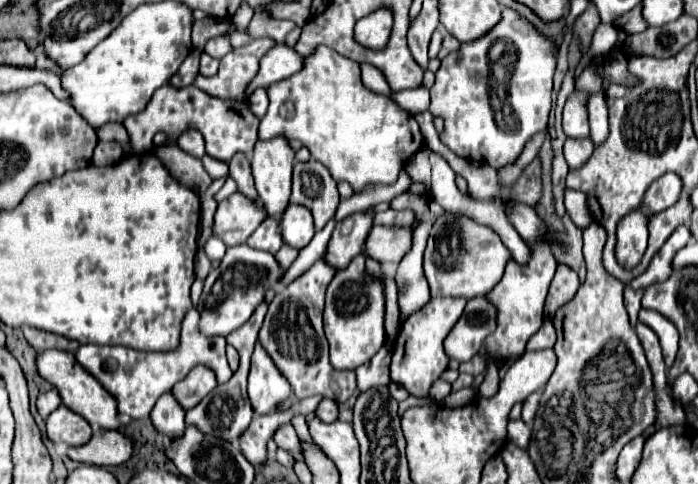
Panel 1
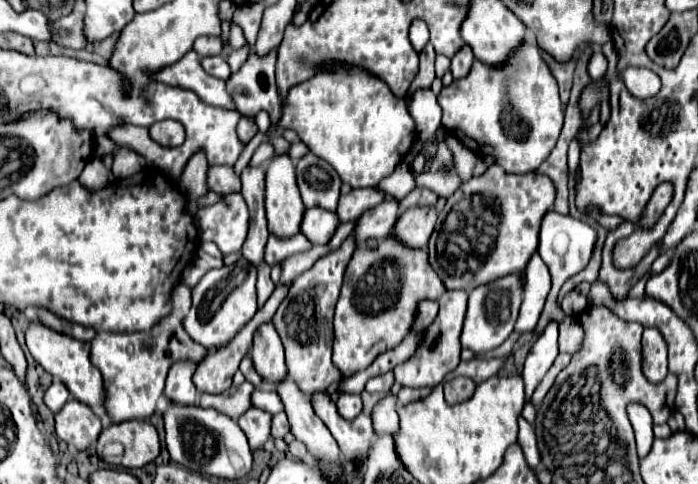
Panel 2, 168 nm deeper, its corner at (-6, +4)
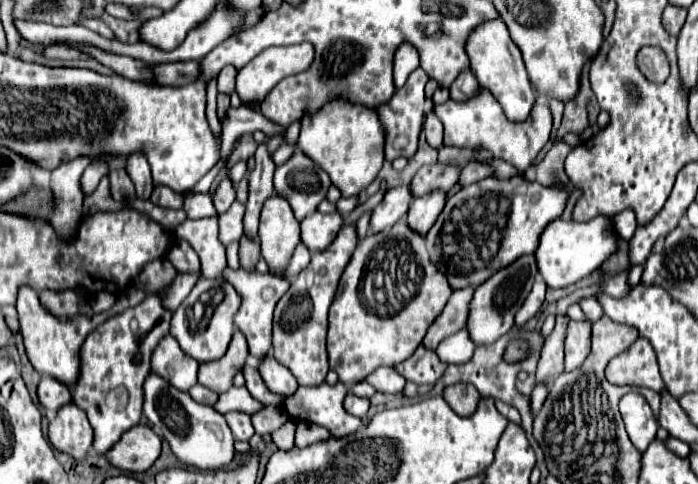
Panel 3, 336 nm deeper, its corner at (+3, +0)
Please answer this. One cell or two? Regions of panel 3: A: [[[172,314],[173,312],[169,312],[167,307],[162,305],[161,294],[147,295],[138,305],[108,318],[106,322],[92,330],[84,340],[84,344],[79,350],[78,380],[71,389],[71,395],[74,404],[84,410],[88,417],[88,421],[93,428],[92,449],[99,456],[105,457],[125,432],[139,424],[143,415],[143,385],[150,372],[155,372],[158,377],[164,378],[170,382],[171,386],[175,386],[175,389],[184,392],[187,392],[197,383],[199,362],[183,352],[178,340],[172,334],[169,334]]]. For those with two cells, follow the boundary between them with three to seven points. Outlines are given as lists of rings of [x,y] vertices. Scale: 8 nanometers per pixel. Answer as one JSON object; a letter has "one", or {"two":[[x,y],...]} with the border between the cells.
{"A":{"two":[[168,332],[153,348],[149,362],[151,371]]}}

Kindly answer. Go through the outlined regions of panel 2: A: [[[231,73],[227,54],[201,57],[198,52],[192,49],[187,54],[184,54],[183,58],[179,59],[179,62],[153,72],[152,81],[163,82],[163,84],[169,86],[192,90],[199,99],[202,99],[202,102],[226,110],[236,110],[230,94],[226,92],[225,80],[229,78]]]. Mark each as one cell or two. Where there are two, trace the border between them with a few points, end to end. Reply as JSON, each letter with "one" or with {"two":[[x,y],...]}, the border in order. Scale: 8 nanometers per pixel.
{"A":{"two":[[202,57],[200,60],[202,67],[212,76],[224,80]]}}

